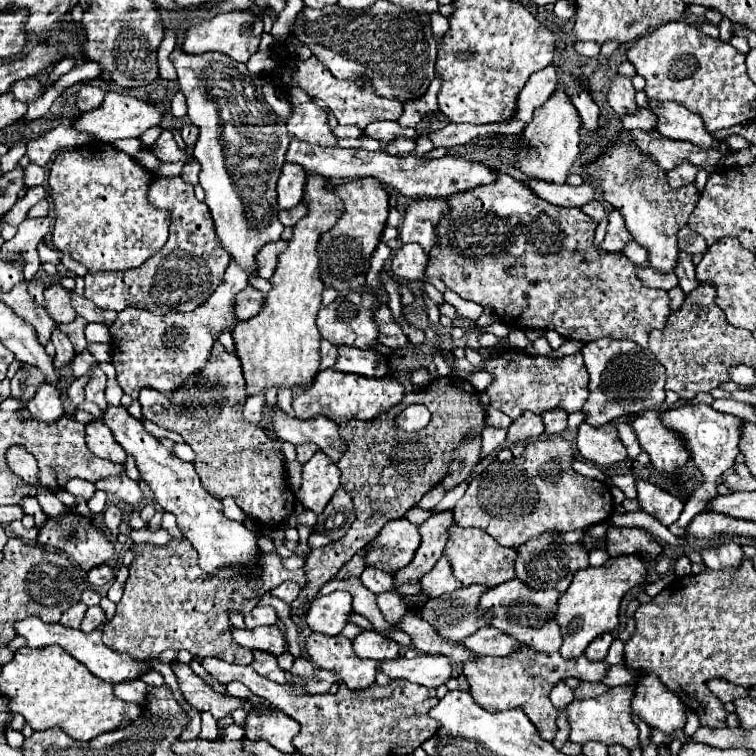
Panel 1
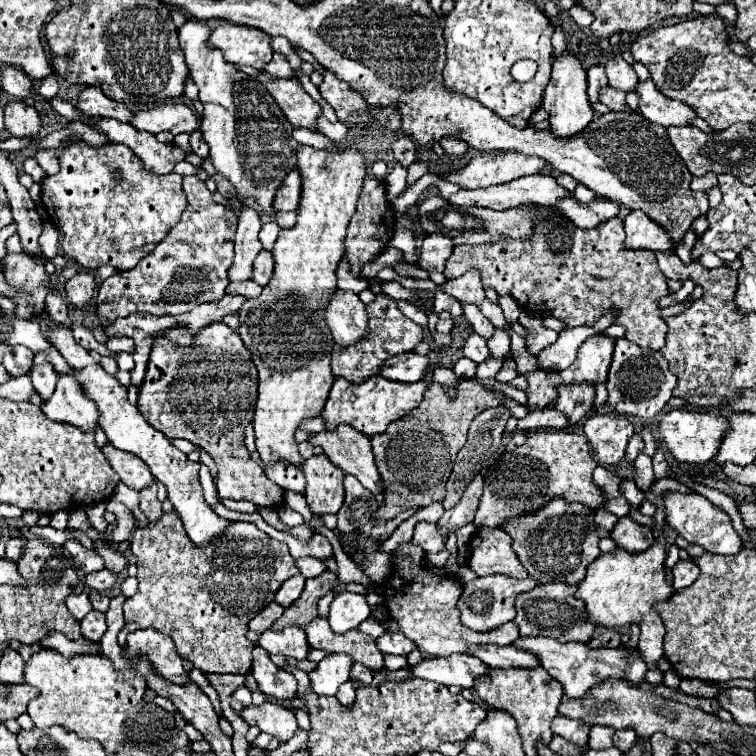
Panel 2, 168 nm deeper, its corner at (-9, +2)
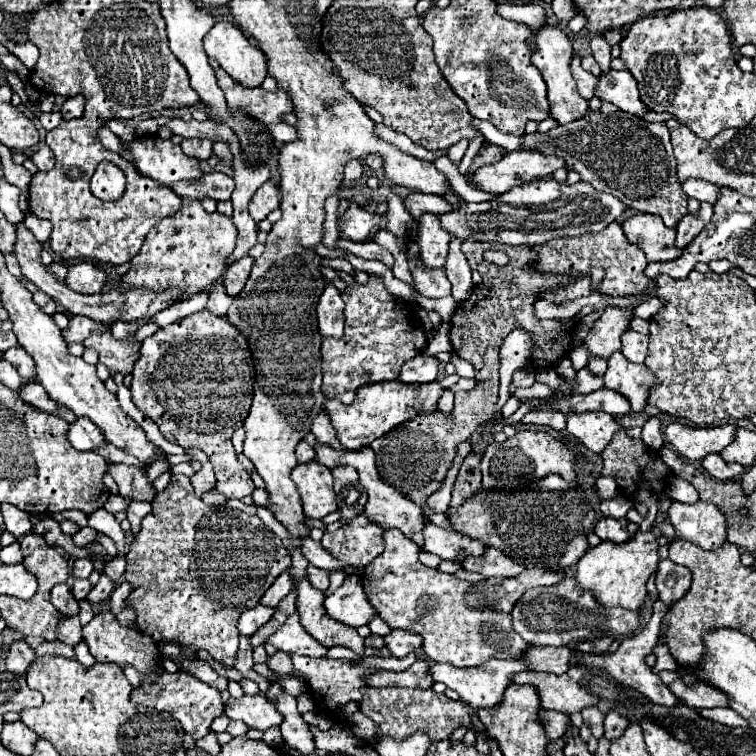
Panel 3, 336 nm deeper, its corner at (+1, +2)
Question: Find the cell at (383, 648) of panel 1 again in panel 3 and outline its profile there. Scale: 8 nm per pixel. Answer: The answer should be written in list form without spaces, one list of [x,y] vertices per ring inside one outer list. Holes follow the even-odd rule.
[[[392,630],[390,634],[384,636],[384,642],[386,642],[386,648],[390,650],[390,654],[396,658],[404,658],[410,652],[418,652],[422,646],[420,636],[406,632],[406,630]]]

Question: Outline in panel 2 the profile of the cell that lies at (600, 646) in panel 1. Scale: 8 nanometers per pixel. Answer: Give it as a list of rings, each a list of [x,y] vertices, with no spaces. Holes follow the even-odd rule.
[[[602,630],[588,642],[588,646],[590,648],[616,648],[620,646],[620,634],[616,630]]]

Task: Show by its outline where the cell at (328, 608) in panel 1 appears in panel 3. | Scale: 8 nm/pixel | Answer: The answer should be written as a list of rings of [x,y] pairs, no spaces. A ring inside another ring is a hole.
[[[354,574],[348,576],[344,584],[324,600],[324,608],[332,620],[352,628],[368,624],[376,614],[362,590],[362,582]]]

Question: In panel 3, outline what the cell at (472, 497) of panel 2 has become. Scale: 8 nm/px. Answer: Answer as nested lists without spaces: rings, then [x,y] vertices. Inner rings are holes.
[[[470,452],[458,472],[458,478],[454,482],[454,490],[452,490],[452,500],[450,500],[450,508],[462,504],[462,500],[468,500],[470,496],[474,496],[474,490],[480,488],[482,476],[480,476],[480,452]]]

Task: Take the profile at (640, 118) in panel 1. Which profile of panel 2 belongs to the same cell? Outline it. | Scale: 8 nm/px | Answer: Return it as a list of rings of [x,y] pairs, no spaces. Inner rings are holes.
[[[606,86],[606,88],[600,90],[600,102],[604,102],[614,112],[622,112],[622,110],[628,112],[628,108],[624,104],[624,96],[626,96],[624,92],[620,92],[616,88],[610,88],[610,86]]]

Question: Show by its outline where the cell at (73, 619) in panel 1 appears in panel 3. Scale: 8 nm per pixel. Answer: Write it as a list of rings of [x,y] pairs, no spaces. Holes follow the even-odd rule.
[[[56,584],[50,592],[50,602],[60,610],[62,616],[74,616],[78,614],[78,602],[74,600],[74,594],[66,584]]]

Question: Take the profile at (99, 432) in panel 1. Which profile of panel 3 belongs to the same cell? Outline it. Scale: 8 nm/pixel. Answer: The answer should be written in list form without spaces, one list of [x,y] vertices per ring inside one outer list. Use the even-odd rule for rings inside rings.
[[[108,464],[108,474],[116,480],[120,496],[148,502],[154,498],[154,486],[148,482],[146,474],[140,468],[126,464]]]

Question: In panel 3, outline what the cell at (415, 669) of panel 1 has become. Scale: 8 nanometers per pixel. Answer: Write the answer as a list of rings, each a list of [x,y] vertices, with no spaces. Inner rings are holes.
[[[488,660],[484,666],[478,666],[478,668],[454,668],[452,664],[432,664],[430,666],[430,676],[436,680],[436,682],[442,682],[446,684],[448,688],[452,688],[460,700],[468,702],[474,710],[478,708],[494,708],[500,700],[502,700],[502,694],[506,690],[506,686],[510,684],[510,676],[514,676],[516,672],[522,672],[522,670],[528,670],[524,662],[520,660]]]

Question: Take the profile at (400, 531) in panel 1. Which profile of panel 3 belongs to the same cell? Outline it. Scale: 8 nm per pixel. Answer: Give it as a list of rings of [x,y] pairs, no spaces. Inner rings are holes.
[[[432,522],[426,524],[422,534],[424,534],[422,548],[426,552],[440,556],[442,560],[454,560],[458,550],[466,550],[466,554],[472,554],[472,556],[480,556],[486,550],[486,546],[482,542],[472,540],[470,536],[460,534],[460,532],[448,532],[444,528],[438,528]]]

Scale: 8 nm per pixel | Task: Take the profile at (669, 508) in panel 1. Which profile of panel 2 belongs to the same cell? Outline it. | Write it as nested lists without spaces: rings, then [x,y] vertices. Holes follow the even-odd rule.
[[[666,492],[664,494],[666,504],[666,522],[670,528],[674,528],[684,540],[692,544],[700,544],[704,550],[712,554],[736,554],[742,548],[742,538],[732,528],[732,522],[728,514],[708,502],[700,494],[678,494],[678,492]]]

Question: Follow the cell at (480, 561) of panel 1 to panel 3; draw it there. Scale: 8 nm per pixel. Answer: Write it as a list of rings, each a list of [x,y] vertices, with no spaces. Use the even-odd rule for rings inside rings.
[[[488,548],[482,556],[466,556],[462,562],[462,568],[470,572],[478,572],[484,578],[490,576],[518,576],[524,566],[514,564],[508,556],[504,556],[498,548]]]

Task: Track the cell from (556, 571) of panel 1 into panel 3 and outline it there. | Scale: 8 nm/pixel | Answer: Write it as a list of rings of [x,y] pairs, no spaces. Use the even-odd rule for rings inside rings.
[[[548,430],[554,438],[562,440],[576,456],[576,472],[578,482],[568,484],[558,474],[550,474],[522,490],[506,492],[506,490],[484,490],[480,488],[472,498],[468,498],[462,506],[454,508],[448,518],[458,532],[466,532],[466,536],[474,540],[482,540],[486,546],[496,546],[512,560],[518,560],[524,568],[550,568],[568,572],[578,560],[586,554],[588,542],[586,534],[594,524],[596,510],[592,504],[592,496],[588,488],[600,476],[602,458],[600,454],[588,452],[574,436],[566,430]]]

